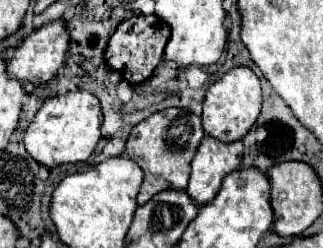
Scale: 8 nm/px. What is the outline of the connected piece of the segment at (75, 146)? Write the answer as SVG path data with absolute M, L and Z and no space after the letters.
M77 89L65 95L49 97L45 99L45 103L41 105L35 119L29 123L25 131L25 139L23 139L25 149L37 163L45 167L87 161L101 139L101 131L99 131L101 123L103 123L101 105L93 93Z

